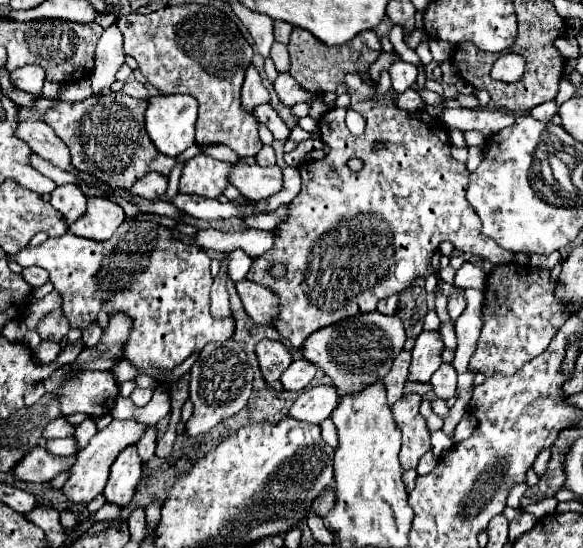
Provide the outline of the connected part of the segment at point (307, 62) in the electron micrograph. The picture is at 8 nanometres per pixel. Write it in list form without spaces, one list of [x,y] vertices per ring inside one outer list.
[[[295,27],[287,47],[289,47],[289,57],[291,57],[291,67],[289,67],[291,77],[311,93],[335,91],[339,87],[339,83],[343,81],[345,73],[355,73],[355,71],[367,73],[369,65],[381,53],[381,43],[379,43],[379,37],[373,29],[371,31],[361,31],[359,35],[355,35],[355,39],[351,39],[345,45],[327,47],[325,43],[319,43],[319,39],[315,39],[309,31],[303,31],[301,27]]]

